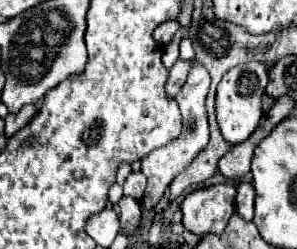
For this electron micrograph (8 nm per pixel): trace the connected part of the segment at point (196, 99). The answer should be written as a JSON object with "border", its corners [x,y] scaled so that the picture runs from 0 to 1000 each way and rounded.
{"border":[[[657,245],[643,261],[643,277],[636,277],[636,301],[630,301],[623,341],[589,382],[589,406],[596,406],[603,446],[616,462],[609,542],[596,558],[582,558],[582,574],[562,574],[556,590],[515,598],[502,622],[488,622],[488,639],[475,639],[475,687],[495,711],[488,783],[475,799],[488,847],[515,847],[529,831],[529,815],[556,783],[556,759],[569,751],[569,735],[690,598],[690,582],[704,566],[704,494],[697,494],[697,438],[690,438],[697,365],[704,365],[704,285],[677,253]]]}

